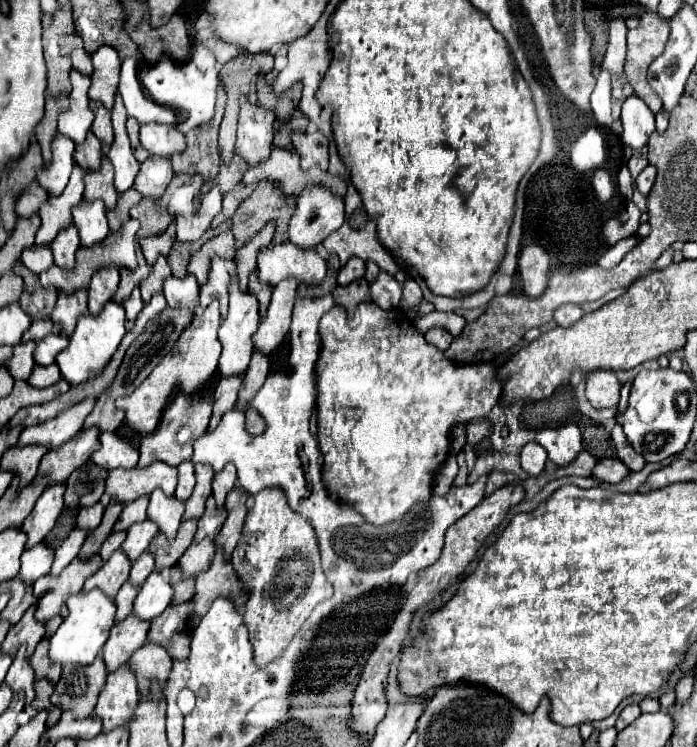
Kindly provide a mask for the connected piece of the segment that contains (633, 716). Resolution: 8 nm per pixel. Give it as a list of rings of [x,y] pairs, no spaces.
[[[626,705],[622,711],[620,711],[620,717],[616,721],[616,729],[618,731],[624,731],[632,721],[636,721],[640,717],[640,707],[638,705]]]

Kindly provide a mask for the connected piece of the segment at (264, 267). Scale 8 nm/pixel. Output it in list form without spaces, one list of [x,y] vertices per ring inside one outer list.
[[[292,243],[270,245],[258,255],[258,279],[276,287],[282,279],[298,279],[304,285],[318,285],[326,277],[326,261],[318,251],[300,251]]]

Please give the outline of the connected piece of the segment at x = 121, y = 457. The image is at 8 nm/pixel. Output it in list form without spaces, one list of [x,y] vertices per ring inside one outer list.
[[[114,433],[100,435],[100,449],[90,457],[102,469],[134,469],[138,463],[138,449],[122,441]]]

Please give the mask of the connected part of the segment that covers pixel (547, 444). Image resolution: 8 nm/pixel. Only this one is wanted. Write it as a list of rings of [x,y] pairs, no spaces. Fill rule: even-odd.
[[[568,423],[556,429],[540,429],[536,431],[534,441],[546,449],[548,459],[554,461],[558,467],[570,465],[570,461],[574,461],[574,457],[578,457],[584,449],[576,423]]]

